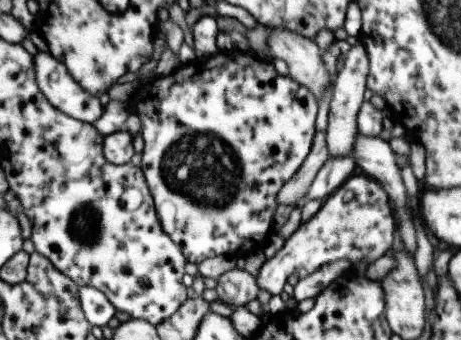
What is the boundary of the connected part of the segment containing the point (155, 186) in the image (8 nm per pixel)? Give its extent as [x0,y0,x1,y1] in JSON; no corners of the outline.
[132,47,318,264]

